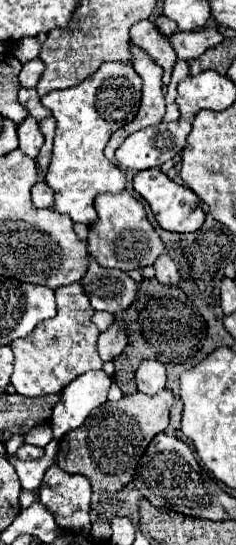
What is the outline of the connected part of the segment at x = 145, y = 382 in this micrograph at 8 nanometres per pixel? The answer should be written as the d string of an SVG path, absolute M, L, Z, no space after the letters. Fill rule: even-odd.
M144 361L136 371L136 387L146 395L154 395L166 387L166 365L160 361Z

